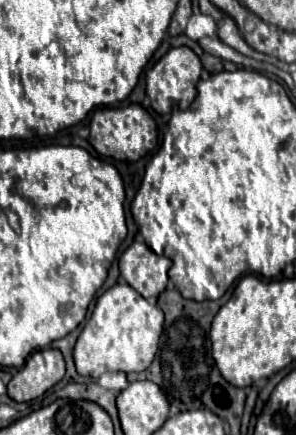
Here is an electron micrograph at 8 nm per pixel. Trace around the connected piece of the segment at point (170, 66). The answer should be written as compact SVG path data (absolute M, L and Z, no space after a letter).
M173 48L169 50L149 72L147 72L147 96L151 98L151 108L159 114L167 114L171 112L171 108L175 104L191 104L195 100L195 84L199 80L201 74L201 60L197 58L197 54L187 48Z

